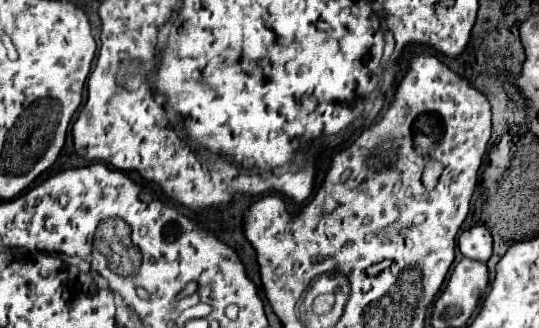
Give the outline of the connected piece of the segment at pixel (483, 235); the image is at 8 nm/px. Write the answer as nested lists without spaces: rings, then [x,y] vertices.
[[[472,226],[472,228],[464,230],[458,238],[458,248],[460,248],[462,256],[466,256],[466,258],[488,262],[488,258],[492,256],[490,230],[484,226]]]

